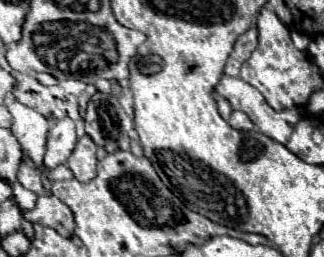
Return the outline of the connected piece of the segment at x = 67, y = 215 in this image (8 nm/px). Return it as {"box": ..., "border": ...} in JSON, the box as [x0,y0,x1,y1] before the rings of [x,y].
{"box":[25,196,75,236],"border":[[[43,196],[43,198],[37,198],[37,206],[33,212],[27,212],[25,218],[31,222],[31,224],[43,224],[43,226],[49,226],[53,230],[57,230],[61,236],[71,236],[73,234],[73,228],[75,228],[75,216],[71,214],[69,206],[59,202],[59,198],[49,198],[49,196]]]}

